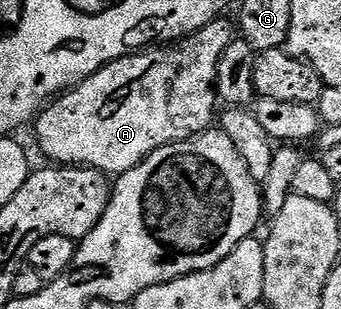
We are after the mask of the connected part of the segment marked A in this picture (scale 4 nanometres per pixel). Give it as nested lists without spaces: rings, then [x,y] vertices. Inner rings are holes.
[[[224,17],[215,19],[193,35],[115,59],[77,87],[53,98],[50,105],[39,112],[34,123],[41,153],[56,165],[95,167],[109,177],[119,177],[137,167],[150,152],[209,130],[218,104],[218,92],[212,84],[216,81],[222,53],[226,53],[234,38],[233,24],[231,27],[226,20]]]

